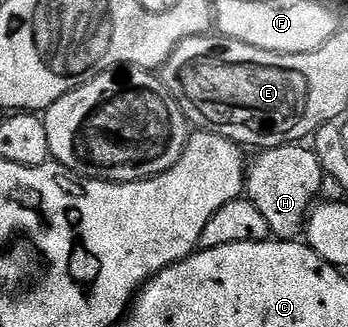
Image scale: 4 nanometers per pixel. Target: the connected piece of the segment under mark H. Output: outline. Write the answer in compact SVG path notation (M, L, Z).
M306 144L277 146L271 150L262 148L255 154L258 155L246 167L245 197L256 204L256 208L260 208L275 239L283 242L301 239L322 193L322 182L327 176L320 160Z

